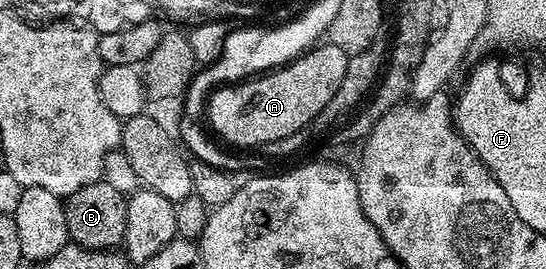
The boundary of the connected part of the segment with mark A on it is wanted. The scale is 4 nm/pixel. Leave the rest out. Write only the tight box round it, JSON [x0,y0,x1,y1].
[208,44,350,148]

